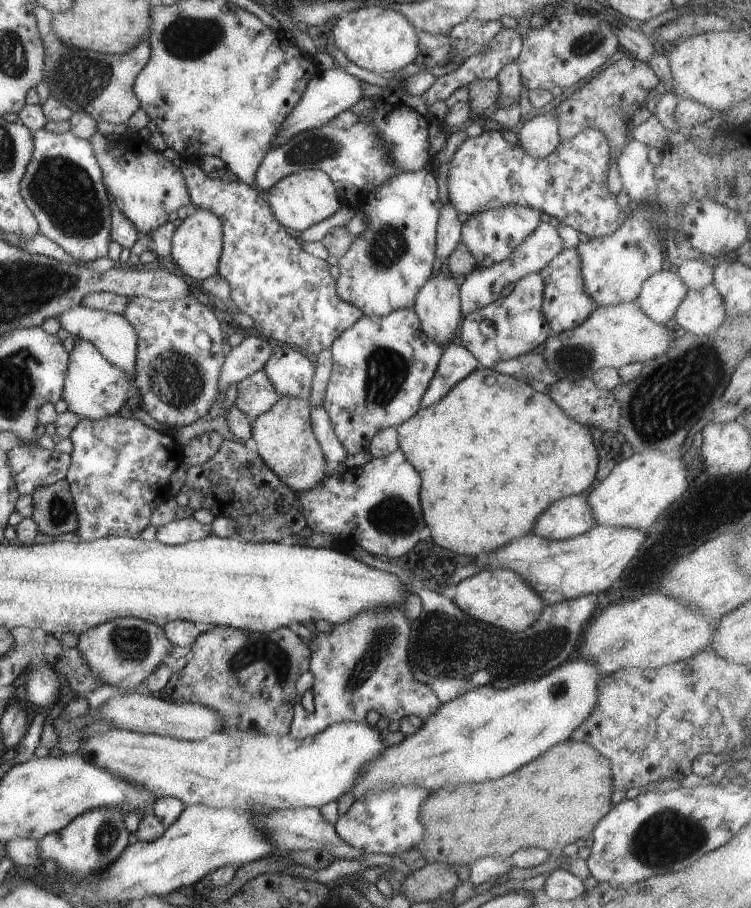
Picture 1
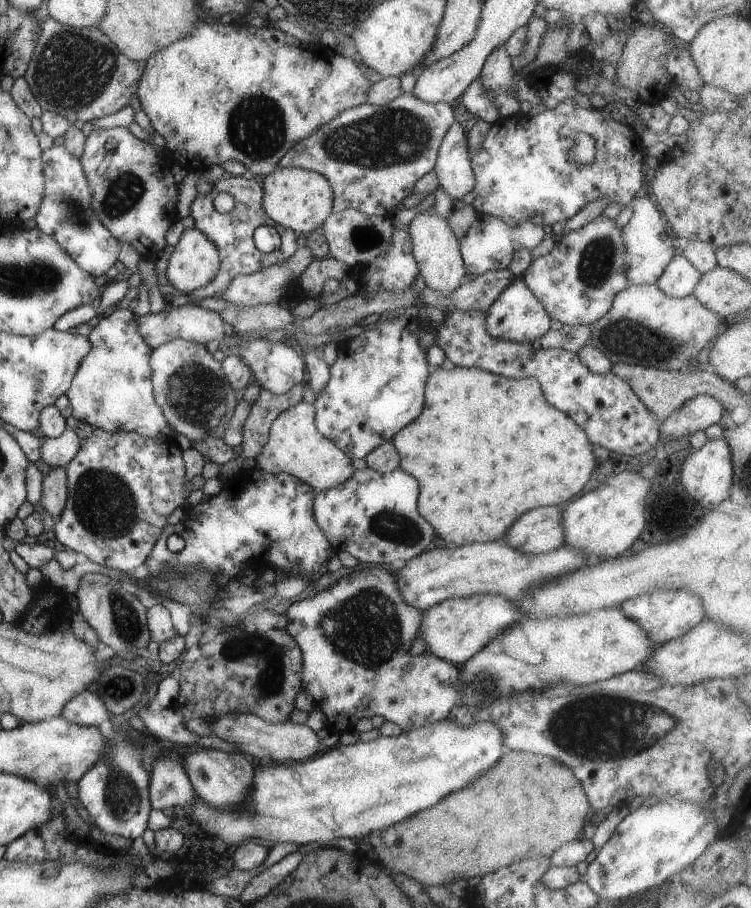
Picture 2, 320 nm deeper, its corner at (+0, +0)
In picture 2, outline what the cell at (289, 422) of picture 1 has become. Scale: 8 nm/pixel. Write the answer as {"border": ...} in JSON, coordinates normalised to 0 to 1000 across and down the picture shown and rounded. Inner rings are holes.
{"border":[[[398,442],[381,449],[361,466],[356,485],[340,503],[341,515],[368,523],[379,521],[410,533],[421,542],[431,541],[459,531],[470,522],[466,506],[443,486],[422,476],[418,468],[417,444]]]}

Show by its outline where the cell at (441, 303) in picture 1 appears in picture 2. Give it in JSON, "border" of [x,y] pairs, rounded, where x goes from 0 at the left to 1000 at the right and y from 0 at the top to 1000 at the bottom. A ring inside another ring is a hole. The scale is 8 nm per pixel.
{"border":[[[567,227],[559,229],[557,235],[543,247],[543,257],[547,261],[549,281],[557,293],[557,301],[565,308],[566,315],[595,324],[611,315],[614,304],[619,302],[617,287],[611,278],[611,268],[598,251],[594,240],[582,235],[570,236]]]}

